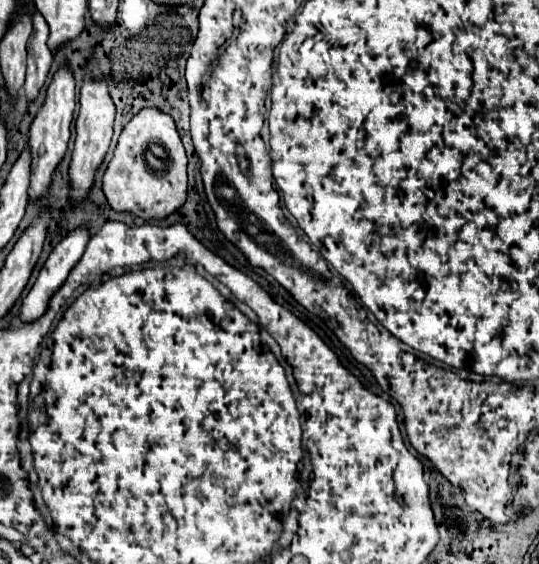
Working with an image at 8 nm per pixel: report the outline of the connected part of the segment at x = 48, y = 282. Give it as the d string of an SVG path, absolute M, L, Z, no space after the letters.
M85 227L71 231L49 255L45 267L41 269L35 285L23 299L21 315L19 319L25 323L37 321L49 307L51 297L59 291L59 287L69 277L69 271L77 265L81 259L85 245L89 241L89 231Z

